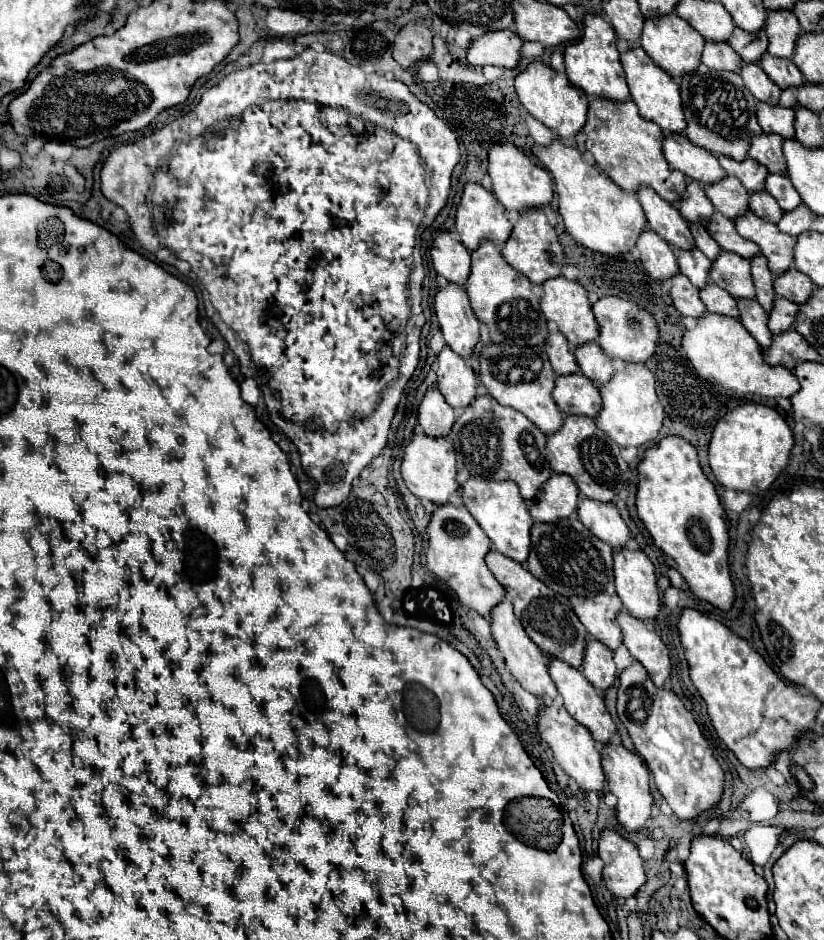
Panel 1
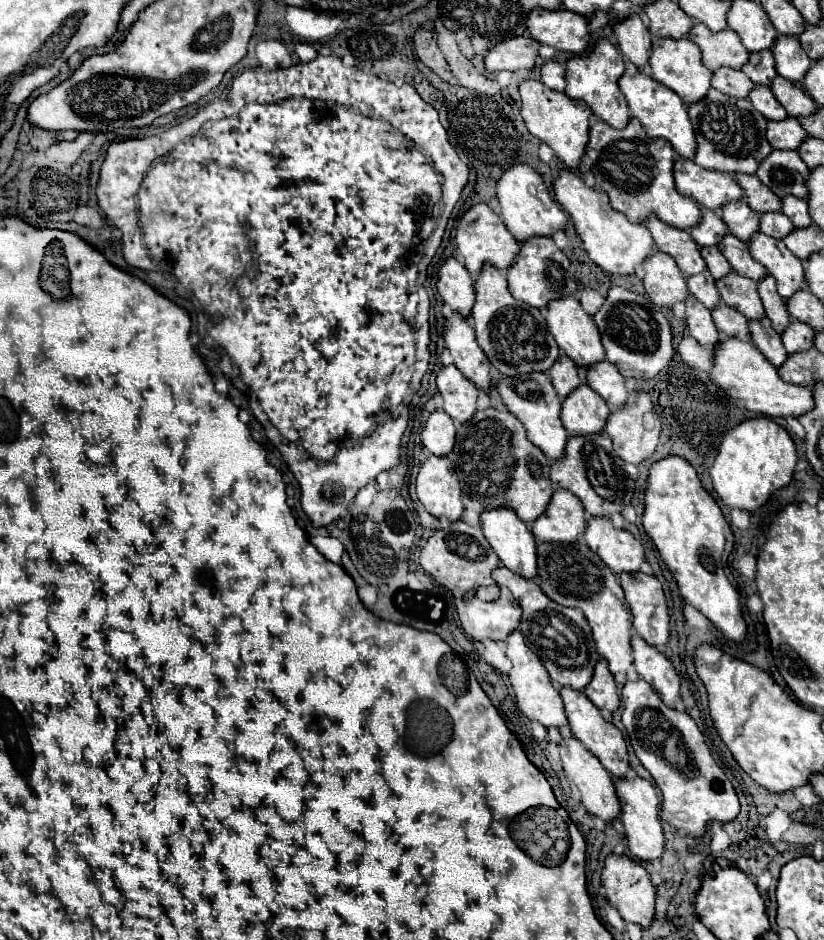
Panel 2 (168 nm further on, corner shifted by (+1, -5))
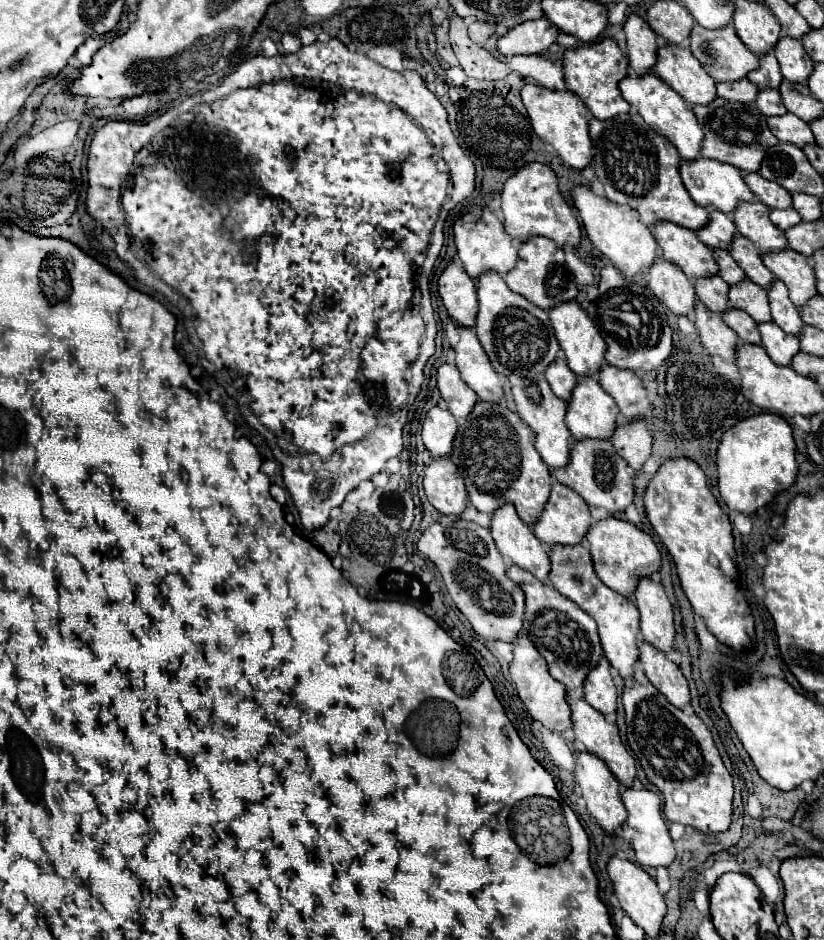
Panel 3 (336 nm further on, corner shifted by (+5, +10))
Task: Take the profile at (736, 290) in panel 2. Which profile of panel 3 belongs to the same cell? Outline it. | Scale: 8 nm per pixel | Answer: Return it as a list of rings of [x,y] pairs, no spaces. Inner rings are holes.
[[[749,278],[729,286],[729,304],[733,308],[745,310],[755,322],[771,320],[767,290],[761,288],[759,284],[755,284],[755,282],[751,282]]]

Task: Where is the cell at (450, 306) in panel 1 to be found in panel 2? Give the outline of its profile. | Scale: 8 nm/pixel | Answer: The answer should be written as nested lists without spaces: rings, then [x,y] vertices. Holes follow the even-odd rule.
[[[453,313],[445,321],[445,343],[453,355],[455,367],[471,381],[477,389],[489,395],[491,389],[491,365],[475,341],[475,331],[467,319]]]

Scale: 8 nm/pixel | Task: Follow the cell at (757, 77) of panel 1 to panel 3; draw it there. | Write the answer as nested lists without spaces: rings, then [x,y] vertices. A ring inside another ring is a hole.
[[[761,88],[757,94],[757,108],[765,116],[777,116],[777,114],[787,112],[783,102],[781,102],[781,94],[777,88]]]

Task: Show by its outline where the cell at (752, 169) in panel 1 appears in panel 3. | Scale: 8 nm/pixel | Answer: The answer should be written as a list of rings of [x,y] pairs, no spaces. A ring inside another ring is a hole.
[[[757,172],[743,174],[743,180],[749,186],[749,190],[757,196],[757,200],[767,204],[769,208],[789,208],[791,206],[791,194],[779,184],[773,184],[771,180],[761,178]]]

